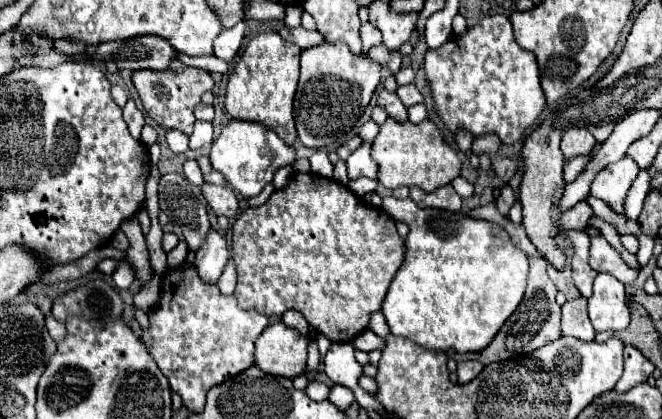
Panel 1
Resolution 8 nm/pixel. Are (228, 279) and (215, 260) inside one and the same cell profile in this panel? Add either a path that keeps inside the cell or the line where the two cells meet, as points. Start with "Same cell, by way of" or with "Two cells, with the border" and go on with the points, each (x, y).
Two cells, with the border (216, 283), (219, 280), (219, 277), (222, 275), (223, 269), (225, 268), (227, 261), (231, 257)

